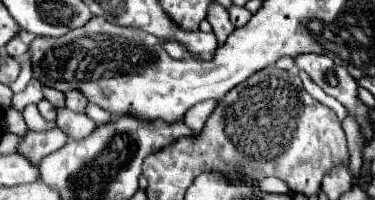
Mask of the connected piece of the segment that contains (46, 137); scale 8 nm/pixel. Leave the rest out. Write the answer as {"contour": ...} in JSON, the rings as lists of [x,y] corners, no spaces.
{"contour":[[[60,128],[46,130],[46,132],[32,132],[30,130],[22,138],[22,144],[20,144],[20,150],[18,152],[22,156],[26,156],[28,160],[32,160],[34,164],[38,164],[44,156],[48,156],[50,152],[56,152],[66,142],[68,142],[68,136]]]}

